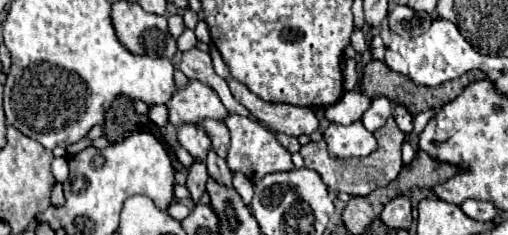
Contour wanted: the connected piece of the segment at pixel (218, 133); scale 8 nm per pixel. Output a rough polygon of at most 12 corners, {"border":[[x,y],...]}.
{"border":[[204,119],[198,127],[208,133],[212,151],[224,159],[230,141],[226,125]]}

